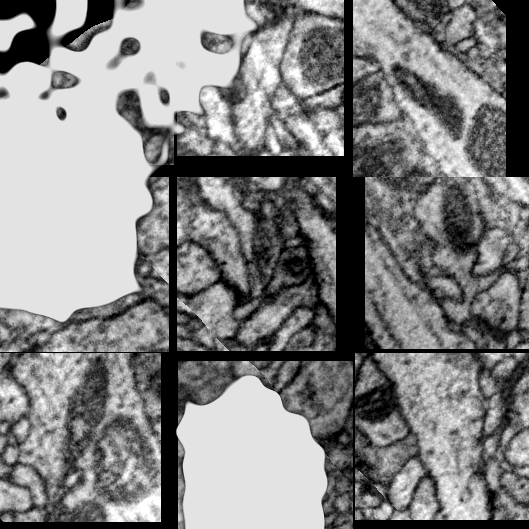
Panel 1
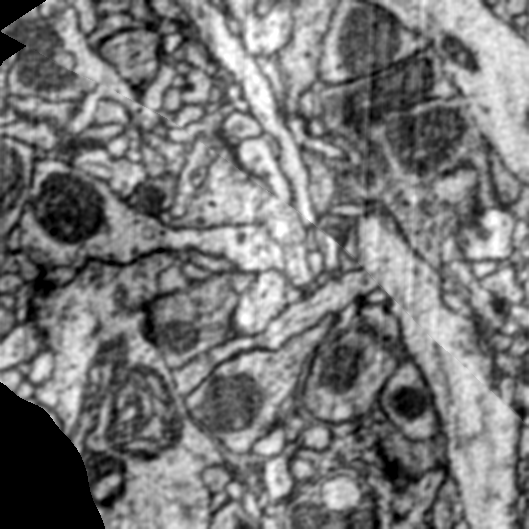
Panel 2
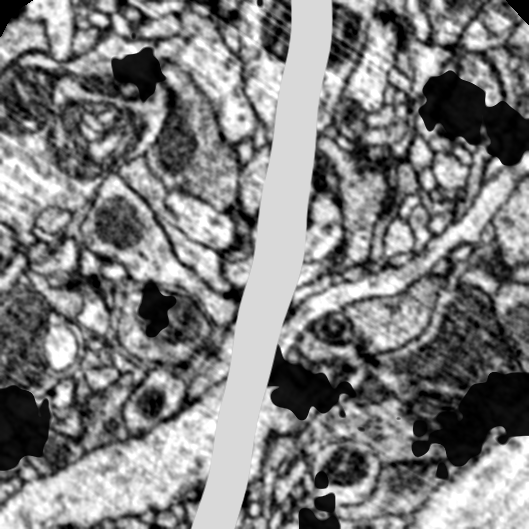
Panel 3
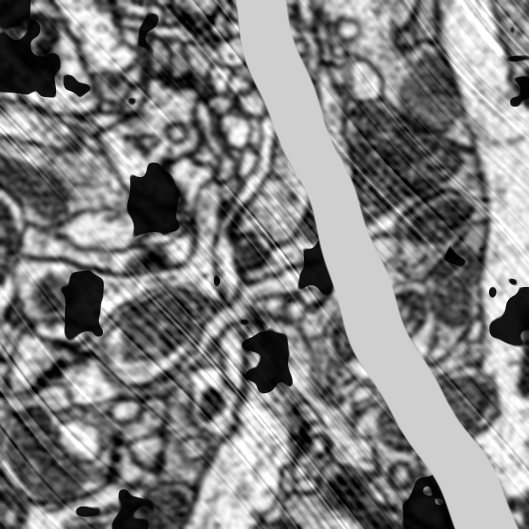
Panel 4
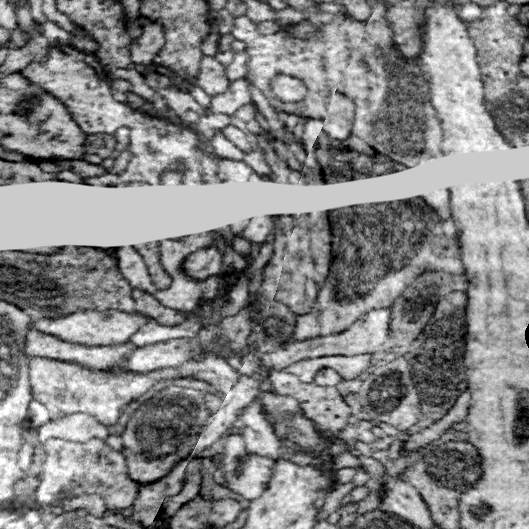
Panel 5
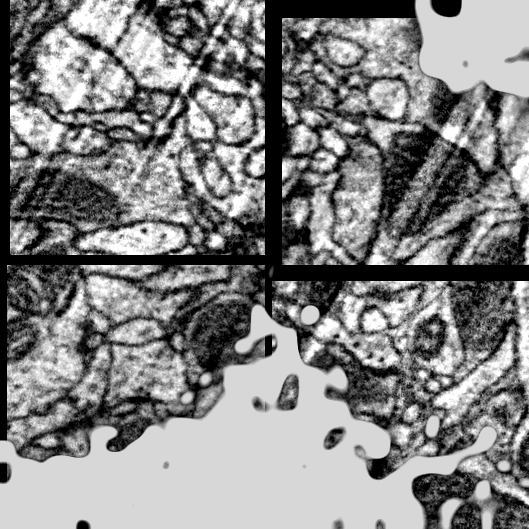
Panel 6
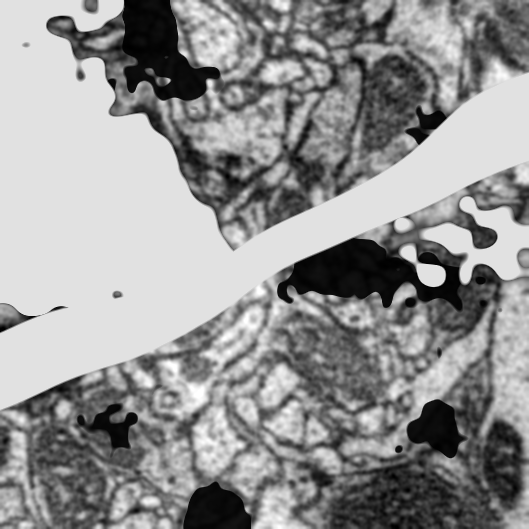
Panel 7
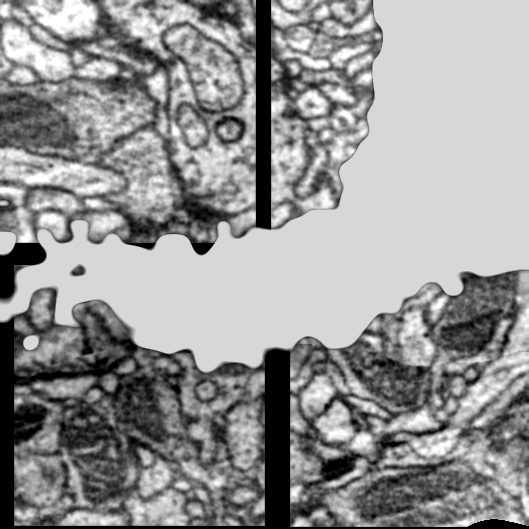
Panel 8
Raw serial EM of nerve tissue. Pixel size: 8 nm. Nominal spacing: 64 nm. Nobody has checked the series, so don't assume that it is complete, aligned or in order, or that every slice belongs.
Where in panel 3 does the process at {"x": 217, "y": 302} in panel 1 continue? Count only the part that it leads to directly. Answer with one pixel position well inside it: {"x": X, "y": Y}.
{"x": 199, "y": 222}

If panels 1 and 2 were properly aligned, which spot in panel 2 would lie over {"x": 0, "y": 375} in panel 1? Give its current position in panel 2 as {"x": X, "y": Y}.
{"x": 25, "y": 316}

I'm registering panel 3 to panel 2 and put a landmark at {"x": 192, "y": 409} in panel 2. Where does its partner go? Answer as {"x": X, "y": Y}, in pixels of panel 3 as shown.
{"x": 108, "y": 184}

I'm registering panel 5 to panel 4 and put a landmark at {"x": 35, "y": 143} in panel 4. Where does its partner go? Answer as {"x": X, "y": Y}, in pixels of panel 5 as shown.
{"x": 39, "y": 255}

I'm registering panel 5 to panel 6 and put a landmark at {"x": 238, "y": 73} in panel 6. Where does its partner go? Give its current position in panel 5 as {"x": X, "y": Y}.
{"x": 182, "y": 126}

